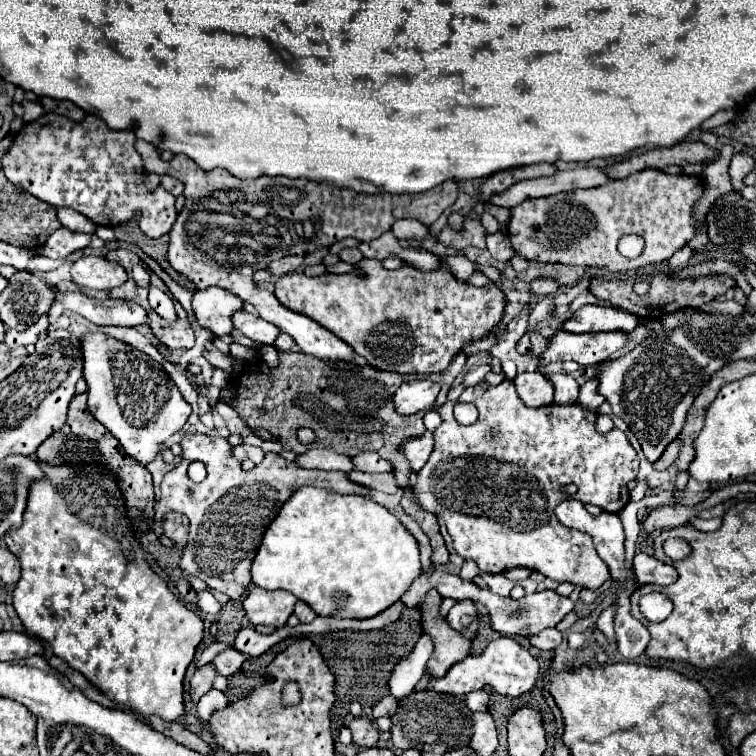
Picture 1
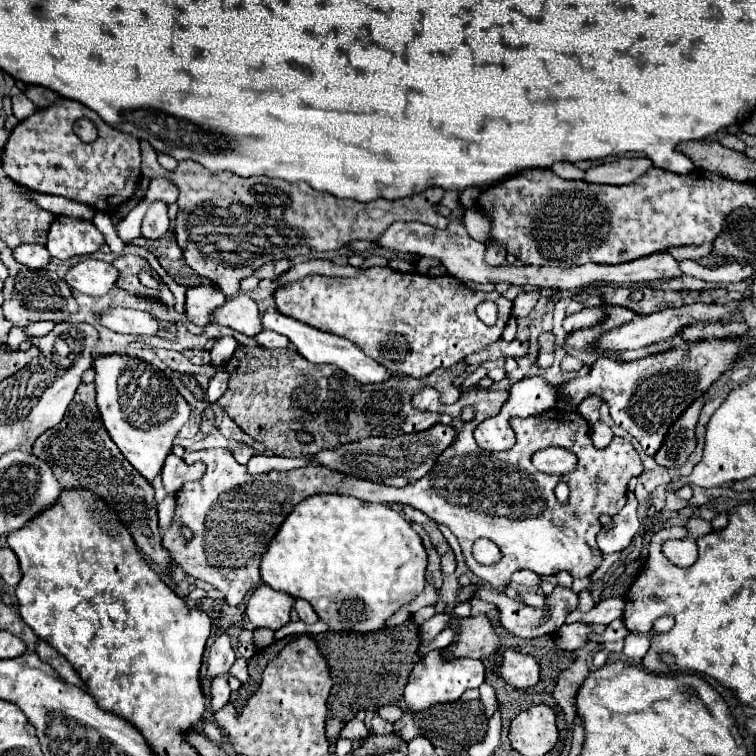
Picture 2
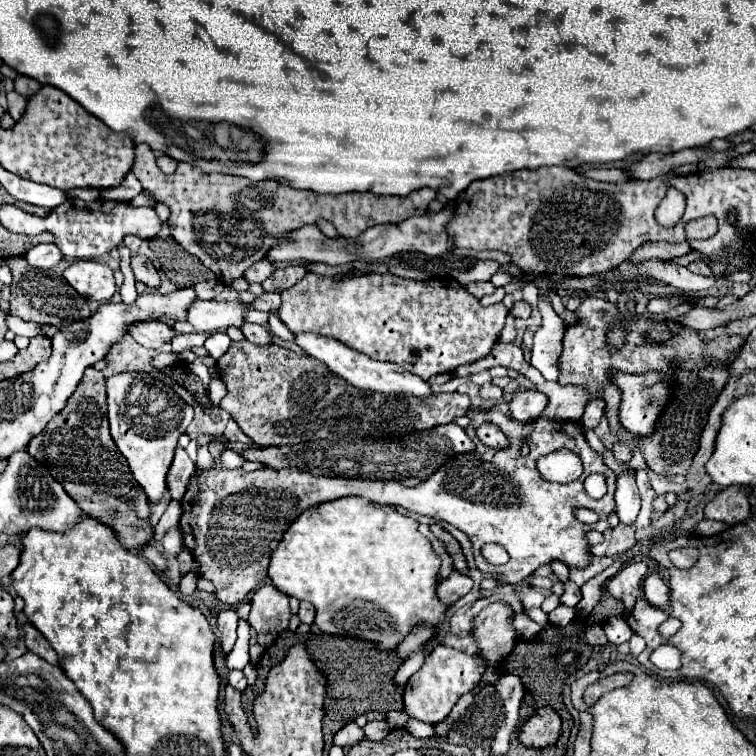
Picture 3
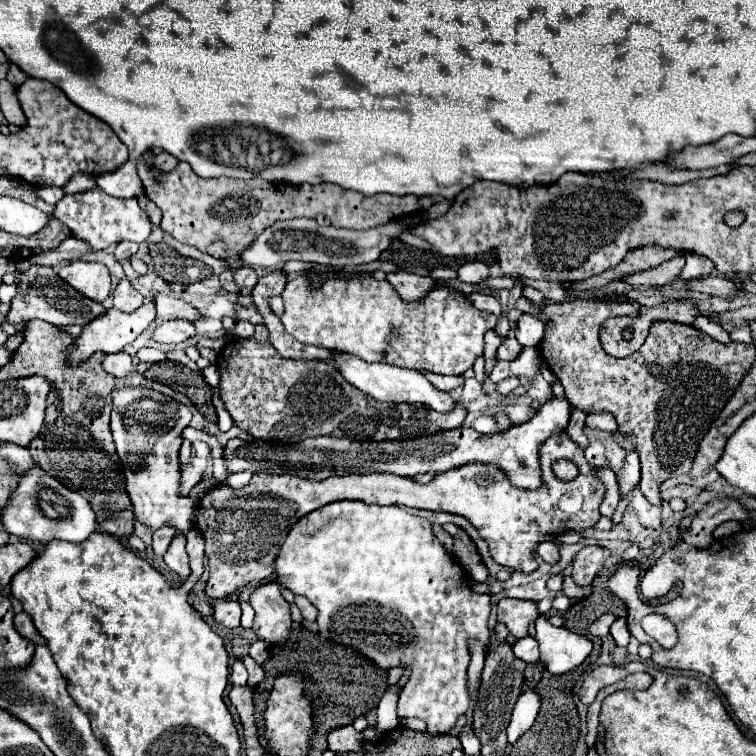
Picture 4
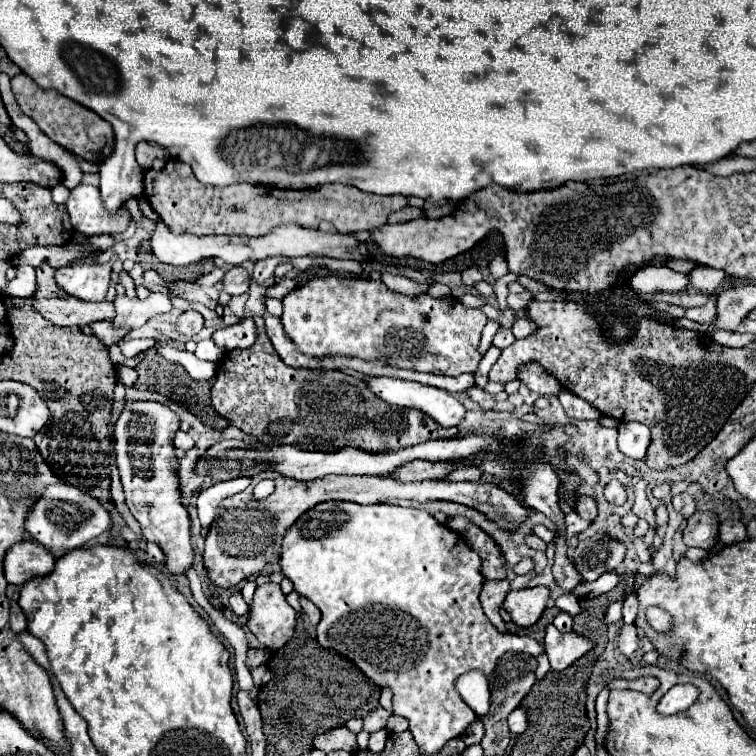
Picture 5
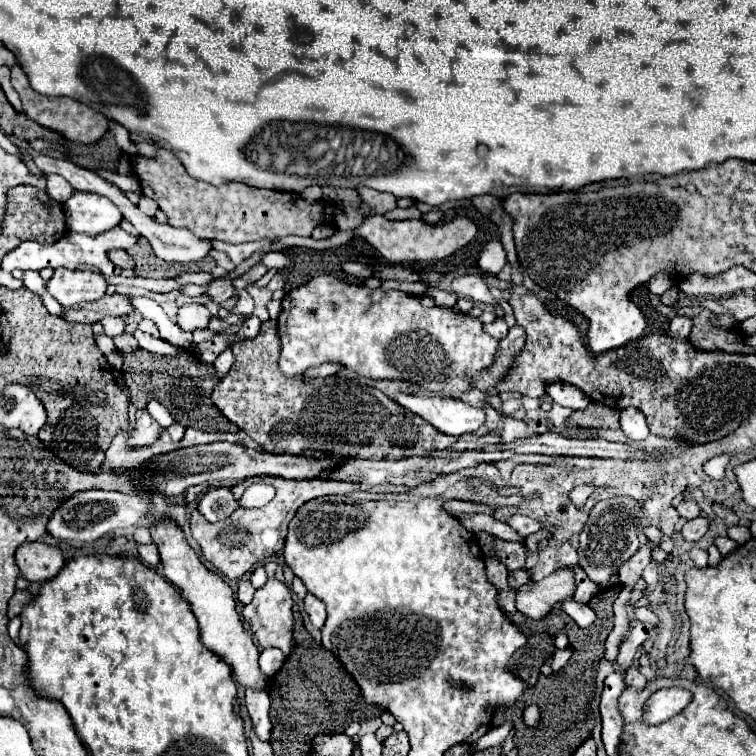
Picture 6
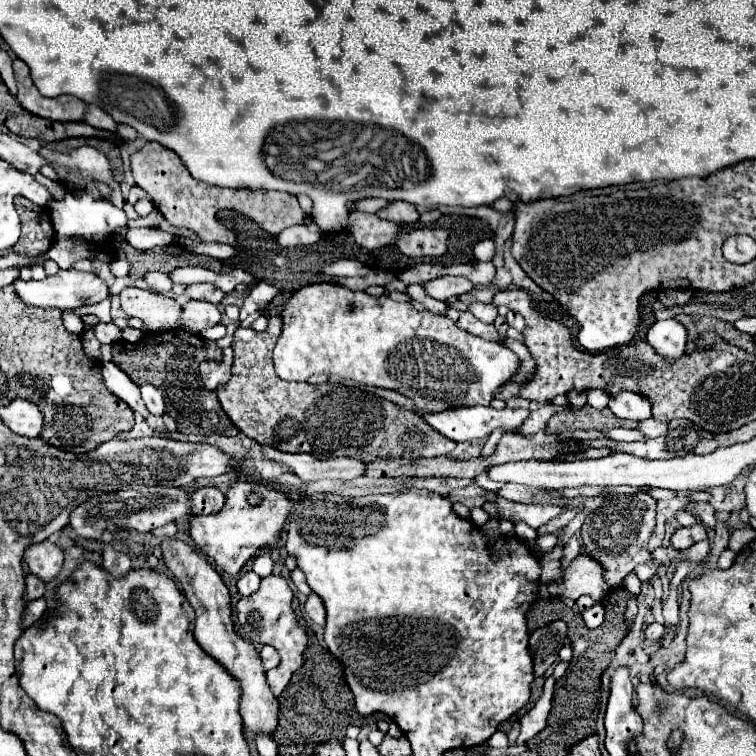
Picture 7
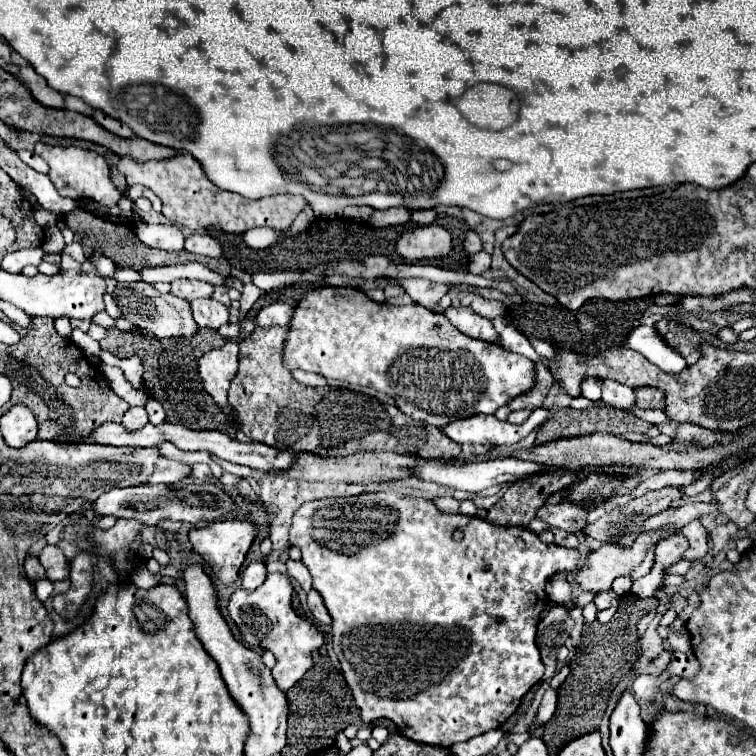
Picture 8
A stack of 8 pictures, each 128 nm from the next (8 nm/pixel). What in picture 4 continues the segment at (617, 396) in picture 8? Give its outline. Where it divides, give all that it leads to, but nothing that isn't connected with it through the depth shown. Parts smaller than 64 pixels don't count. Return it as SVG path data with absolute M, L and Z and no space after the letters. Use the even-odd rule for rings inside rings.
M626 450L624 468L618 474L620 494L626 494L638 482L640 482L640 460L638 460L638 452L636 450Z

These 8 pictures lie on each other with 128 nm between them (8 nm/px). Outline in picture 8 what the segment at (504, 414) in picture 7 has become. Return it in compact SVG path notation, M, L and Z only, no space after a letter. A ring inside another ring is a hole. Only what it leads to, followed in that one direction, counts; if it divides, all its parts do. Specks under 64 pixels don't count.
M538 408L532 412L532 416L524 424L510 424L510 422L500 422L496 416L472 416L470 420L456 420L456 424L444 426L444 432L458 444L482 444L488 448L500 448L500 446L514 446L522 442L532 430L538 428L538 424L546 422L550 418L548 408Z

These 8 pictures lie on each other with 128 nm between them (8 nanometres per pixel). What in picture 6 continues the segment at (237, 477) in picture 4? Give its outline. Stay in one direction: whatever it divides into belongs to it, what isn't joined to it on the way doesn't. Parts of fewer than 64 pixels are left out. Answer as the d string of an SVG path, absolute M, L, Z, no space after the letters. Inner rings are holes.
M214 488L206 492L197 504L197 510L208 520L218 522L228 518L238 508L238 502L234 500L230 488Z

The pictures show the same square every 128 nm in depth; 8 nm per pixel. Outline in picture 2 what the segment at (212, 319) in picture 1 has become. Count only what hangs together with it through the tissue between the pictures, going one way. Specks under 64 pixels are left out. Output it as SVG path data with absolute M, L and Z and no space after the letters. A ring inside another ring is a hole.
M194 286L188 288L186 292L186 302L184 302L184 314L188 316L188 322L196 326L206 326L210 324L208 314L222 306L226 302L226 296L220 292L216 286Z

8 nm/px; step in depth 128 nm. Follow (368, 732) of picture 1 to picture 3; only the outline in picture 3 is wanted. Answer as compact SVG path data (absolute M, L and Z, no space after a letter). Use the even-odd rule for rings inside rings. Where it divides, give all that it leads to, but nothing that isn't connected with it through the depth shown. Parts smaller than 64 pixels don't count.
M348 722L340 732L336 732L334 736L334 744L342 746L342 748L350 748L354 744L358 744L364 738L362 728L358 728L354 722Z

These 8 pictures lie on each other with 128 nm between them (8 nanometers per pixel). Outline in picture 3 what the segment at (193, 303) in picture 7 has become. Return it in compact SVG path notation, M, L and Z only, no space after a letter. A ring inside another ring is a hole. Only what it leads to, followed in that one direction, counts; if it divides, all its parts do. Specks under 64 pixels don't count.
M148 320L146 324L134 324L130 330L130 336L144 348L162 348L162 344L170 342L174 338L174 328L160 322L160 320Z

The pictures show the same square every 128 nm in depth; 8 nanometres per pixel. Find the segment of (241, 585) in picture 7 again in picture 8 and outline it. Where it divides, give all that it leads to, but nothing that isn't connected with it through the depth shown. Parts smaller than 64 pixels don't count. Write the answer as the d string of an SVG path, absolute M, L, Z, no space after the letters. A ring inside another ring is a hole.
M262 560L258 562L250 562L248 568L244 570L242 574L242 588L244 590L252 590L252 588L258 588L260 584L264 584L266 580L266 564Z

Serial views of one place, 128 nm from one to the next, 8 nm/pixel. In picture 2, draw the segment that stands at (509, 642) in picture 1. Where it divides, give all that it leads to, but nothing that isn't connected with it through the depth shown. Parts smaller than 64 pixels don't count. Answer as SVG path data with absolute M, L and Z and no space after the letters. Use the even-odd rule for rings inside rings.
M505 647L500 653L500 674L513 688L529 688L538 683L540 666L532 656ZM442 650L428 652L410 672L408 684L404 688L404 702L406 708L412 712L420 712L426 708L432 708L440 702L456 702L466 690L478 688L485 681L486 668L480 660L472 658L456 658L456 660L444 660Z

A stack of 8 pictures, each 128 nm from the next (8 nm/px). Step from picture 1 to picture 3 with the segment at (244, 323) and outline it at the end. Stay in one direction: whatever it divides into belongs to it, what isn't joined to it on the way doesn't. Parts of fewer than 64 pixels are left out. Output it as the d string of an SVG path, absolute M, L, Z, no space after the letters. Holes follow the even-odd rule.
M264 292L260 294L254 302L254 308L256 310L264 310L264 312L274 312L276 308L280 308L280 294L270 294L270 292ZM194 300L190 308L186 310L186 320L198 332L214 332L218 328L226 330L228 326L242 326L244 304L242 302Z

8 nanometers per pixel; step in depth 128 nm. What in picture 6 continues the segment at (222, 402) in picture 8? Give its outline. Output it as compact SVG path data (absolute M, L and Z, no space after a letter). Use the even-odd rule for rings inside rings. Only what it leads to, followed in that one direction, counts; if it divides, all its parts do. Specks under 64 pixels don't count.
M226 348L226 350L216 358L214 368L216 368L216 376L218 376L220 380L228 374L228 370L232 368L232 362L234 362L234 354L232 354L230 348Z

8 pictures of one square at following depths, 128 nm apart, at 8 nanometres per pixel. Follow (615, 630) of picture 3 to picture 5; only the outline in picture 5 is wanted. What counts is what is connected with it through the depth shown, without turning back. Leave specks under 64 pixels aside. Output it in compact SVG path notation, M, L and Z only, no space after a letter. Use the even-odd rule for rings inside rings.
M624 624L618 636L618 648L624 656L630 656L638 650L640 638L638 638L638 628L634 624Z

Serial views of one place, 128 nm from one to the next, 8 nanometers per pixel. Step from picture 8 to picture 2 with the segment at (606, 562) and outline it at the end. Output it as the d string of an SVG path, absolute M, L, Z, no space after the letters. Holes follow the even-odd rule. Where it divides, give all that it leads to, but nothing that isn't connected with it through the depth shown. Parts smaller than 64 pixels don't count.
M486 614L468 616L452 622L458 630L458 640L444 650L444 658L478 658L484 660L502 648L500 636L496 634Z

